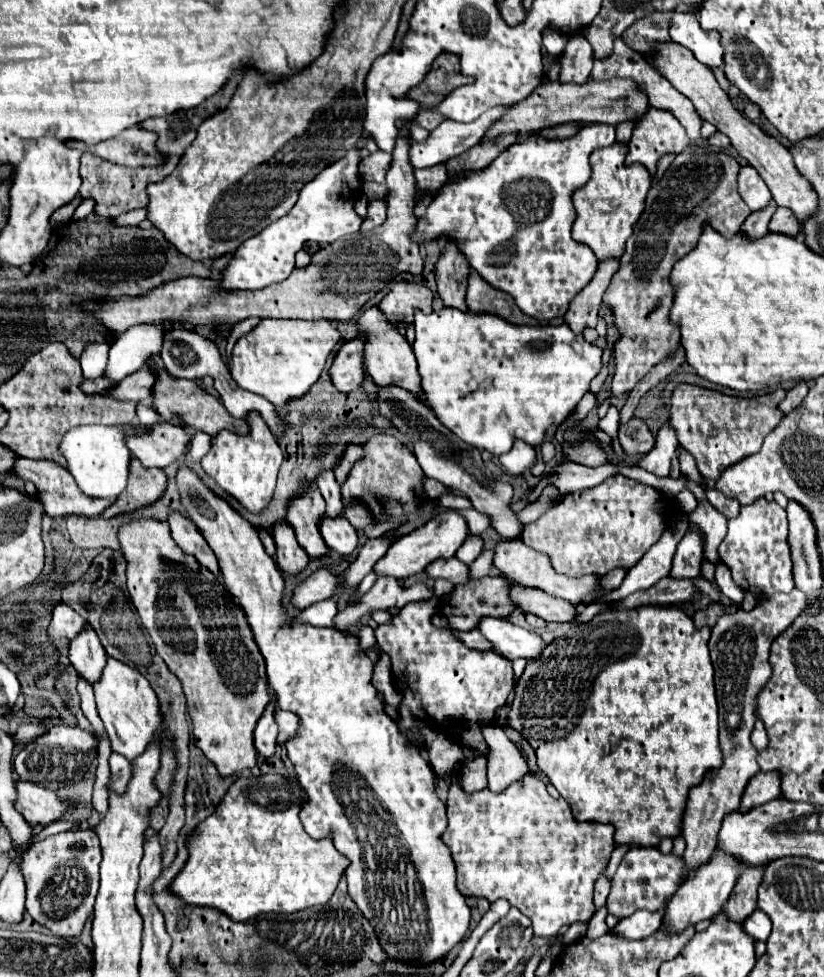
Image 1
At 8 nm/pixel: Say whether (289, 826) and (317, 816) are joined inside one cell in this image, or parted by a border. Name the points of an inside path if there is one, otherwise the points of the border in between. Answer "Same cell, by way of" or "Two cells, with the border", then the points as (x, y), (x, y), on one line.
Two cells, with the border (303, 792), (303, 794), (308, 796), (308, 802), (302, 805), (299, 816), (305, 832), (314, 839), (332, 837), (332, 840)

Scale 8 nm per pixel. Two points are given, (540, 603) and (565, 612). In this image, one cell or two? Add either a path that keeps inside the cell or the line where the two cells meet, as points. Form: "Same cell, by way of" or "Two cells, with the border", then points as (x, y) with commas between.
Same cell, by way of (552, 603)

